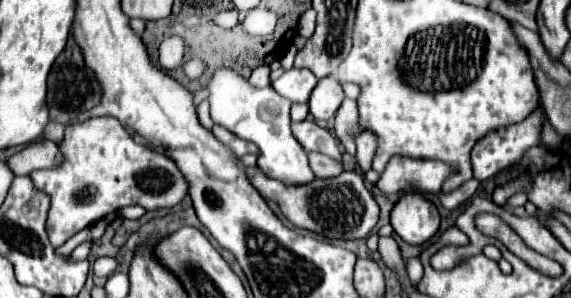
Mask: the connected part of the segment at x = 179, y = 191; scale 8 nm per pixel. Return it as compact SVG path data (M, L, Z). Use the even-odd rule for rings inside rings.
M112 116L66 126L60 152L64 156L60 166L30 172L34 186L50 196L46 230L54 246L62 246L82 228L124 206L140 204L146 210L170 208L188 194L188 184L176 164L156 150L136 144Z

